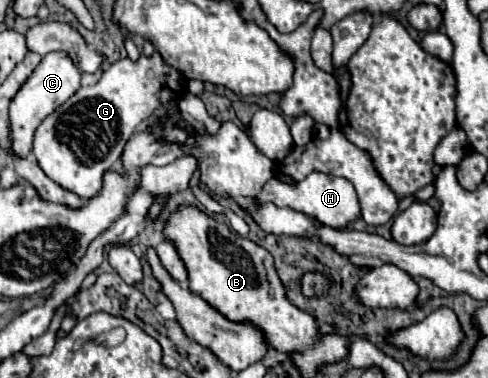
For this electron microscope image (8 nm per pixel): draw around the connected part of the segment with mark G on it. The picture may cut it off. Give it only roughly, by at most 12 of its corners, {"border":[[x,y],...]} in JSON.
{"border":[[116,60],[34,134],[48,178],[92,198],[140,124],[188,80]]}

